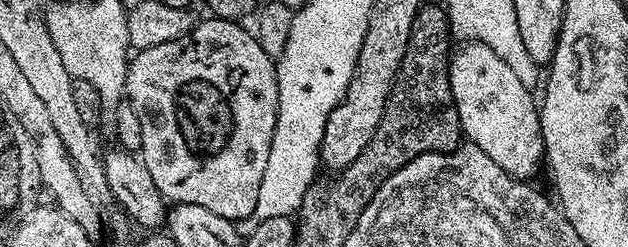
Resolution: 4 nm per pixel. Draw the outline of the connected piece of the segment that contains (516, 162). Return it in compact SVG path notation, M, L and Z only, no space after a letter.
M468 42L461 47L463 50L455 49L450 60L450 87L452 88L452 96L456 104L456 112L462 121L462 133L473 145L478 146L492 160L496 160L496 164L500 164L500 168L504 168L506 174L519 180L533 179L533 174L537 172L538 165L541 167L544 162L546 149L542 143L542 115L540 113L539 103L533 98L531 87L520 84L520 76L516 76L516 72L512 72L512 68L508 68L508 64L504 64L504 60L500 60L500 56L496 56L496 52L492 52L492 48L488 48L483 42Z

